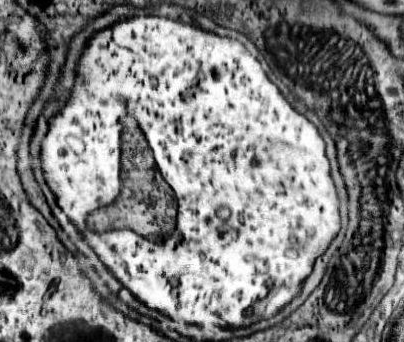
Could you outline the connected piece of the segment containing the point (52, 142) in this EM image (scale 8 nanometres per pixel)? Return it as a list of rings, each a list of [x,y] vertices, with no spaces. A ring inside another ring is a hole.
[[[131,16],[128,20],[122,20],[122,22],[114,24],[112,28],[108,28],[100,34],[94,34],[94,36],[96,36],[94,38],[96,42],[90,42],[80,58],[80,64],[78,64],[80,78],[76,82],[72,98],[68,100],[66,108],[56,118],[52,118],[48,138],[42,146],[42,162],[48,154],[48,158],[44,162],[44,172],[48,172],[48,184],[54,190],[58,204],[68,214],[68,218],[82,230],[88,244],[96,250],[100,260],[114,272],[114,276],[124,284],[124,288],[128,288],[136,298],[144,300],[150,308],[160,310],[164,316],[168,316],[172,320],[200,324],[200,326],[204,326],[204,324],[248,326],[260,318],[274,316],[284,304],[288,304],[298,294],[302,280],[312,272],[314,260],[328,248],[328,244],[340,230],[338,194],[336,194],[334,182],[330,178],[330,164],[328,164],[328,158],[324,152],[324,140],[318,134],[316,126],[310,124],[302,114],[298,114],[286,102],[286,98],[280,94],[280,90],[264,74],[260,62],[240,42],[230,40],[228,36],[216,36],[212,32],[200,30],[198,26],[188,26],[188,24],[170,20],[170,18],[156,18],[156,16]],[[124,114],[130,114],[136,120],[142,136],[146,138],[146,142],[154,154],[160,174],[164,176],[168,186],[174,190],[176,200],[178,200],[174,236],[168,236],[162,244],[146,240],[132,230],[106,230],[106,232],[98,234],[86,226],[88,214],[92,214],[100,206],[112,204],[112,200],[116,200],[120,196],[120,154],[122,154],[120,144],[122,144],[122,130],[124,130],[124,122],[122,122]],[[222,206],[230,210],[228,220],[220,220],[216,214],[216,210]],[[300,242],[304,242],[304,262],[300,262]]]

